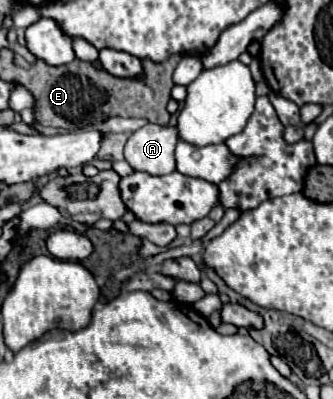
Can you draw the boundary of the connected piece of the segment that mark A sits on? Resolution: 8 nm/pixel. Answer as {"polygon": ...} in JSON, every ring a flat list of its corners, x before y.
{"polygon":[[146,124,128,138,124,146,124,158,134,170,148,172,154,176,170,174,176,170,174,162,176,142,178,142,176,128]]}

